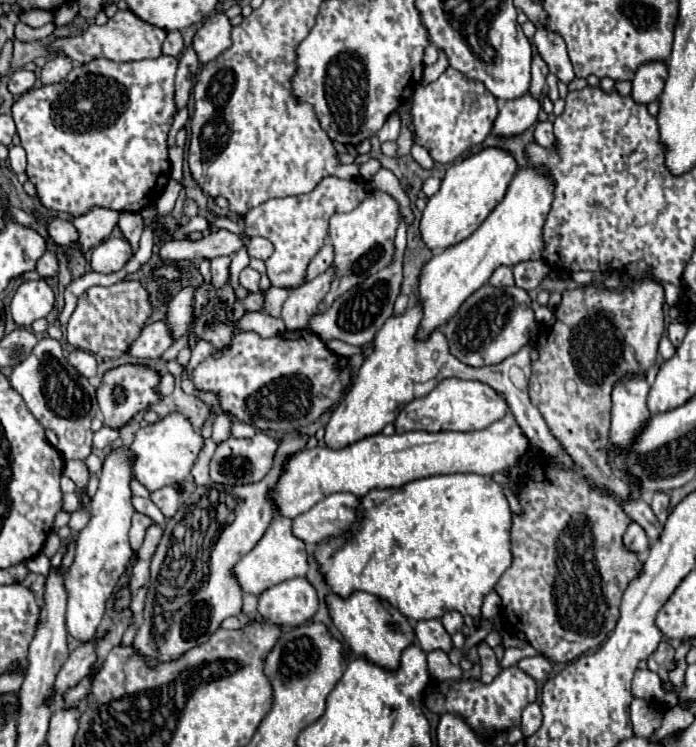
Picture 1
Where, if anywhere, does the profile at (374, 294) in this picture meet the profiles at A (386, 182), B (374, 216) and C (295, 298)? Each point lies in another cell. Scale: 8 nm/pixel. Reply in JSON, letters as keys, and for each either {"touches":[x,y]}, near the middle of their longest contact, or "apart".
{"A":{"touches":[404,218]},"B":{"touches":[369,275]},"C":{"touches":[310,319]}}

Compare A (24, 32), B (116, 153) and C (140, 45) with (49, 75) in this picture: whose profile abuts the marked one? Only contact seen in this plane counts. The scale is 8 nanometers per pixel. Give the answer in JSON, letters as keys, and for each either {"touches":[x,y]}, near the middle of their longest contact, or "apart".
{"A":"apart","B":{"touches":[60,80]},"C":{"touches":[66,55]}}

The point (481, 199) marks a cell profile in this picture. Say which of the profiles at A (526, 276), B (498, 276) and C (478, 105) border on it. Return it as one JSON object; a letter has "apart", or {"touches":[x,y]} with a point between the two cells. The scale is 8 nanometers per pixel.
{"A":"apart","B":"apart","C":{"touches":[455,161]}}

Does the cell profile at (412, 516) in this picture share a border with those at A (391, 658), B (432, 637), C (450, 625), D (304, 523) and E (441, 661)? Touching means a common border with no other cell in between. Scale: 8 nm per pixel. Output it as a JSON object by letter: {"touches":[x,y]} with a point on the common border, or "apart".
{"A":{"touches":[376,597]},"B":{"touches":[427,619]},"C":{"touches":[453,610]},"D":{"touches":[346,530]},"E":"apart"}

